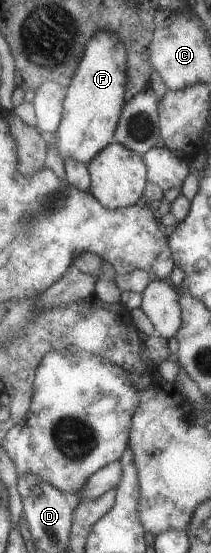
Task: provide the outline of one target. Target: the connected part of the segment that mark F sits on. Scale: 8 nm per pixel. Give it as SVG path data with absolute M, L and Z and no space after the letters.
M98 30L84 48L81 63L66 87L60 124L54 132L54 146L62 162L76 160L87 165L108 144L116 129L126 89L126 52L114 32Z

